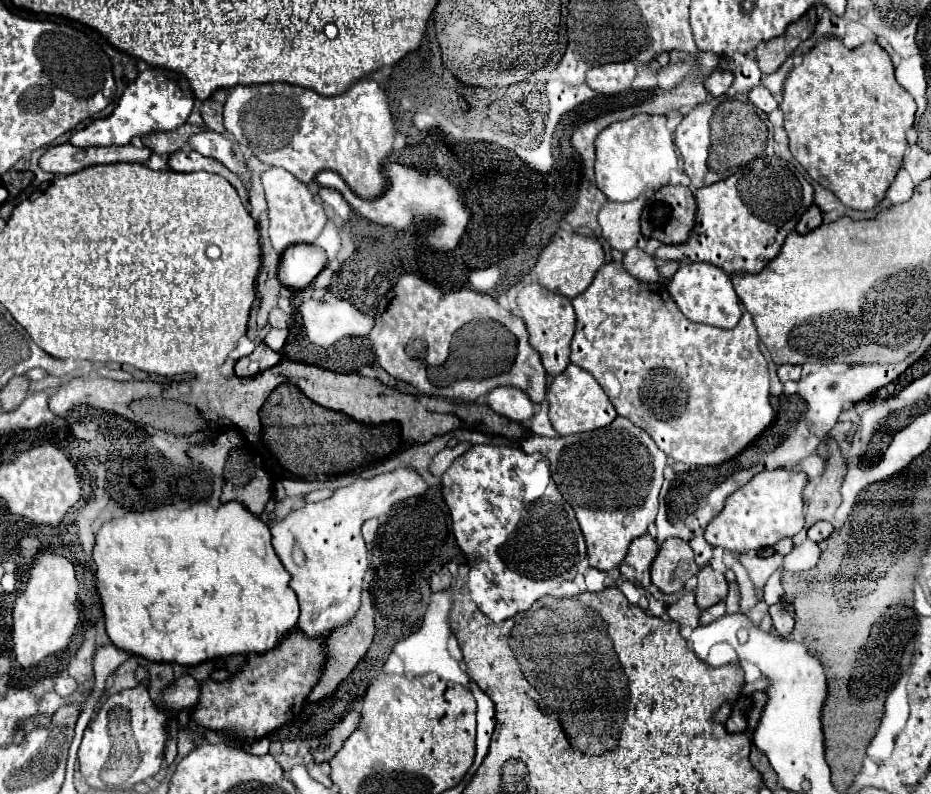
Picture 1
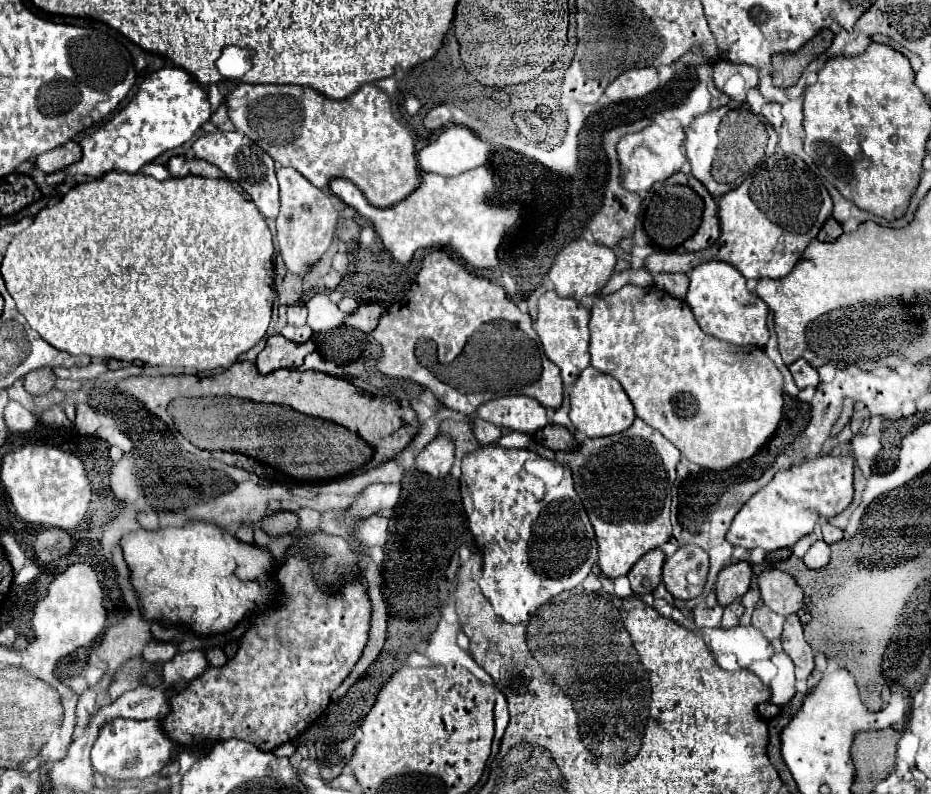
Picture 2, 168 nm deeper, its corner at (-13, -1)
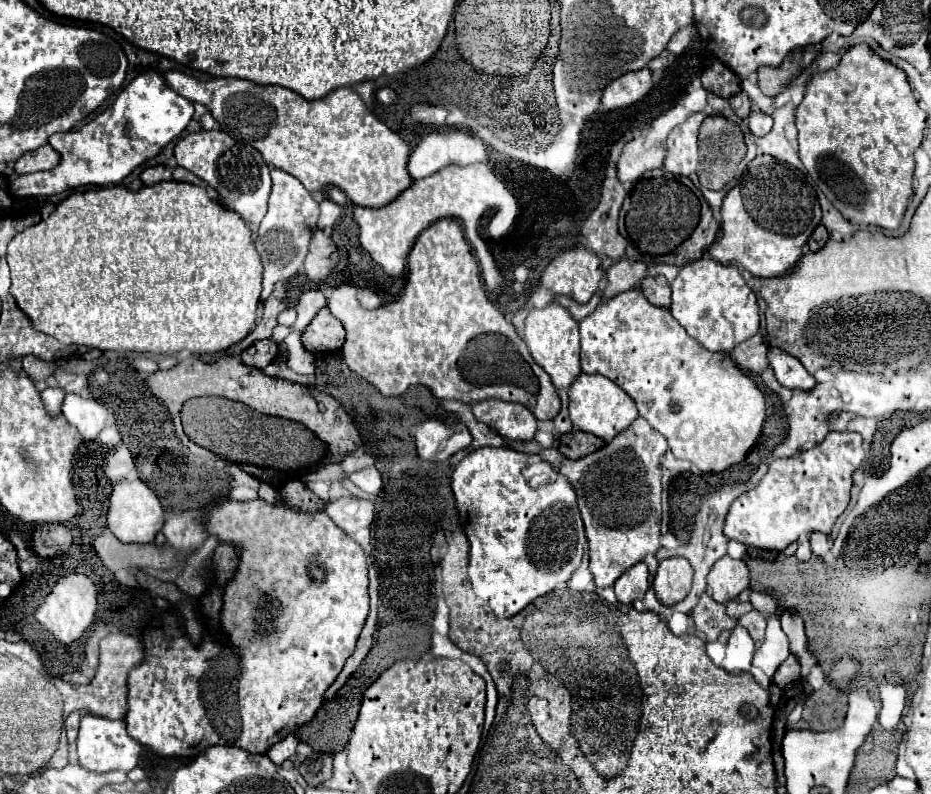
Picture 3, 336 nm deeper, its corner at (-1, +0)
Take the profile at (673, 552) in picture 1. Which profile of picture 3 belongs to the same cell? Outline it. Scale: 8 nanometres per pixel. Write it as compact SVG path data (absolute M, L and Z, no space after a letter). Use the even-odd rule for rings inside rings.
M667 558L659 564L653 588L661 604L673 606L691 590L691 564L685 558Z

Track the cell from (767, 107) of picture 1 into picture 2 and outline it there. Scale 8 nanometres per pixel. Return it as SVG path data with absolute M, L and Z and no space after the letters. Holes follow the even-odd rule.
M765 103L761 113L763 113L763 117L765 117L775 129L781 127L781 123L783 123L783 113L781 113L781 105L779 105L779 103Z

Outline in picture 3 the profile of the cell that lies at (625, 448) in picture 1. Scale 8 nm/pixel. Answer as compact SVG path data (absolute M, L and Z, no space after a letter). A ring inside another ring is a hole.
M639 416L633 426L617 434L603 450L597 450L581 460L565 460L561 464L559 470L569 478L577 492L577 504L589 540L589 570L597 588L613 586L625 570L643 562L647 554L655 554L661 548L659 458L665 452L667 440Z

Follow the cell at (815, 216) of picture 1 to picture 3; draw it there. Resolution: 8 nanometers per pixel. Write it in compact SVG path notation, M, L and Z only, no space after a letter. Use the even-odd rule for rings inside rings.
M817 226L815 228L815 232L811 234L811 238L809 238L809 242L807 242L807 246L809 246L809 250L811 252L817 252L817 250L821 250L825 244L827 244L827 240L829 240L829 232L827 232L827 228L825 226Z

